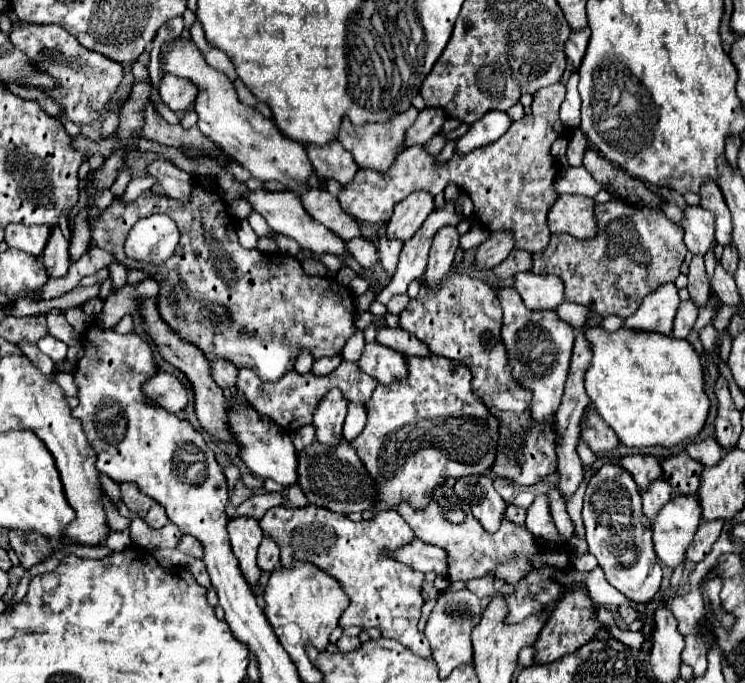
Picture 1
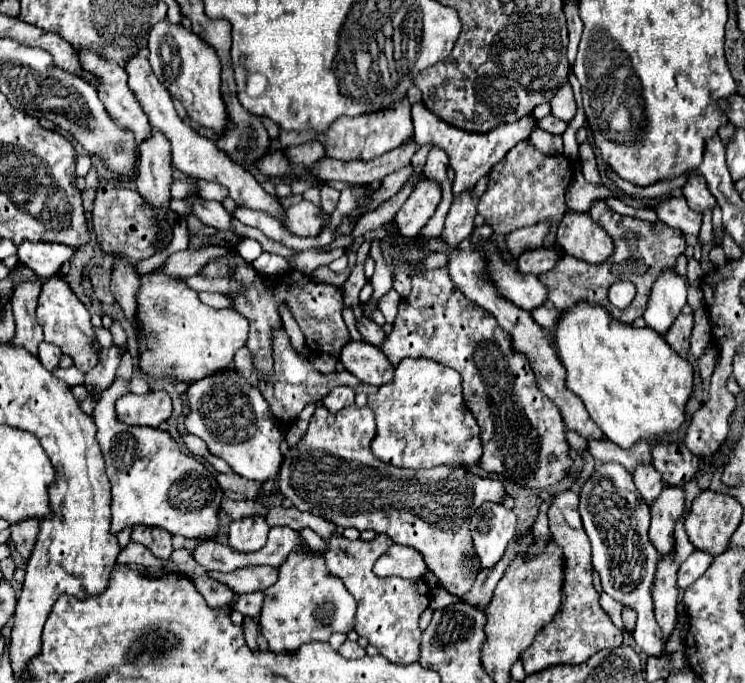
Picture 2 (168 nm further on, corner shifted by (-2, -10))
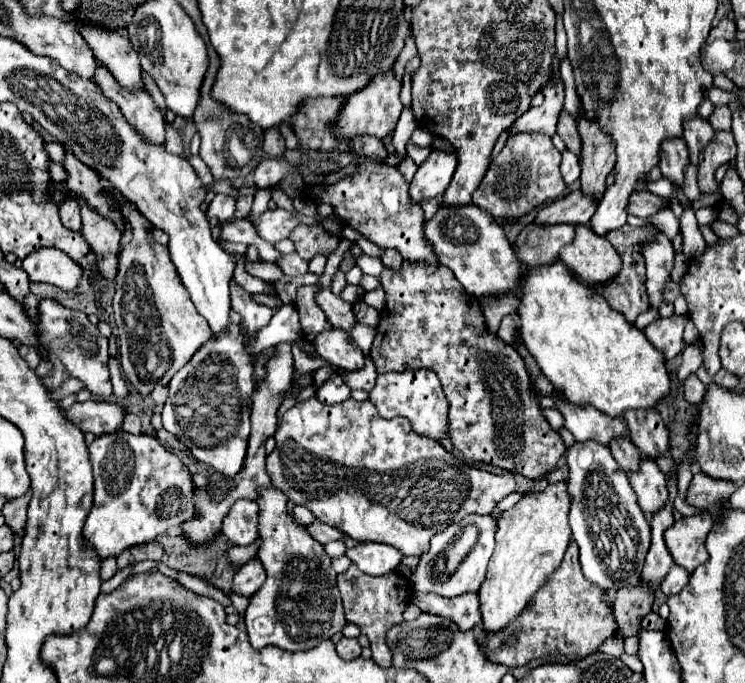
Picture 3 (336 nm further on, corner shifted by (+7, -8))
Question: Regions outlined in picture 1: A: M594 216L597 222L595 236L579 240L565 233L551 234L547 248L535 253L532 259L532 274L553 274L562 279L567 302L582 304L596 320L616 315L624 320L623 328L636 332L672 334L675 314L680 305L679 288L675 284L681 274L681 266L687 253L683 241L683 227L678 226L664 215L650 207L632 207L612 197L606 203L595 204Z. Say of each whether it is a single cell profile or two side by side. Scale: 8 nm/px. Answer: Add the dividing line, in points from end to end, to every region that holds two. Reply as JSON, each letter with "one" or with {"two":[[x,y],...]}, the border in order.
{"A":{"two":[[672,283],[663,283],[648,293],[641,300],[638,307],[625,319]]}}

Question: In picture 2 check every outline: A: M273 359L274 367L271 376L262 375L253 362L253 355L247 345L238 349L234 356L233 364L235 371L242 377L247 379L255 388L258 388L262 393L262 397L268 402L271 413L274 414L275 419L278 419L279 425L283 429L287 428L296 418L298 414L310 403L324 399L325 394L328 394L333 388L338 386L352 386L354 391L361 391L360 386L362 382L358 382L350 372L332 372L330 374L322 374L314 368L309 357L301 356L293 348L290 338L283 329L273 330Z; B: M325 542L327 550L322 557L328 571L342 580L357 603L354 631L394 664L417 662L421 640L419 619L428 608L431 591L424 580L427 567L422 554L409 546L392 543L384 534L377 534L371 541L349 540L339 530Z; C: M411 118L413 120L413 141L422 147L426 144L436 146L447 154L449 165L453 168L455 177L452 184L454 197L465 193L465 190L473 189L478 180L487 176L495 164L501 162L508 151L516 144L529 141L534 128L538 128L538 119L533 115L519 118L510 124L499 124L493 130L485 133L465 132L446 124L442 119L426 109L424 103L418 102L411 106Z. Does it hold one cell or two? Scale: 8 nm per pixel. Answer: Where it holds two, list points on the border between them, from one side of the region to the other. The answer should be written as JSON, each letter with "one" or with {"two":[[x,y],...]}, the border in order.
{"A":"one","B":{"two":[[392,543],[374,562],[372,571],[380,576],[397,575],[408,579],[423,577]]},"C":"one"}

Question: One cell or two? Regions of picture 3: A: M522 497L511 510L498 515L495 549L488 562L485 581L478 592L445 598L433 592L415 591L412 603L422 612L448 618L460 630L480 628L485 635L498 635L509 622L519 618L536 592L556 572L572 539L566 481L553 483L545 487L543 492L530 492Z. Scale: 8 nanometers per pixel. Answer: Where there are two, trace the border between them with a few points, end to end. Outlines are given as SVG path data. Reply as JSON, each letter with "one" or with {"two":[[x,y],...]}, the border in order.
{"A":{"two":[[478,592],[477,599],[481,617],[480,628]]}}

